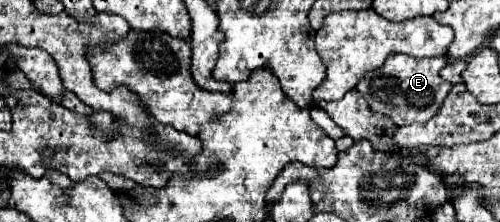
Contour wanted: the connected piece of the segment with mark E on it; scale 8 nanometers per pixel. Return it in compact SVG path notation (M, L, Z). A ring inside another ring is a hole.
M390 55L388 61L372 71L366 73L364 79L356 85L356 89L364 95L368 105L388 115L396 125L410 125L410 123L426 123L444 103L446 95L452 89L452 83L440 77L440 71L446 65L446 57L432 57L432 59L412 59L410 55Z

